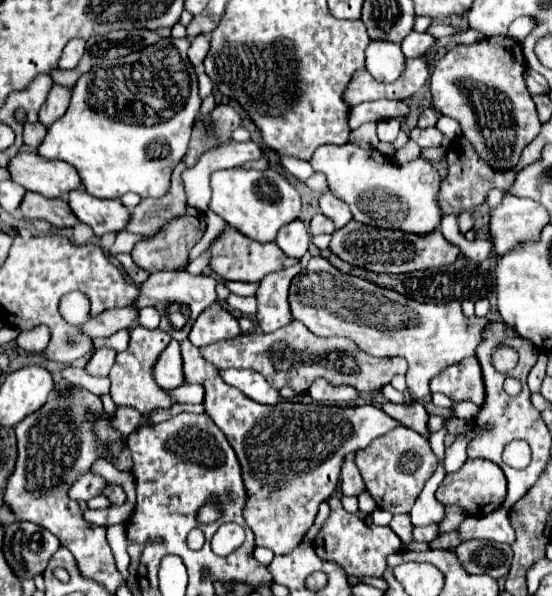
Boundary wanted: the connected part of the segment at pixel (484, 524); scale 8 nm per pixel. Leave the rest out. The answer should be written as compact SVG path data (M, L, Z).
M499 508L487 516L467 516L459 526L457 526L461 542L475 540L475 538L489 538L500 543L513 543L515 541L515 531L509 522L509 512L505 508Z

